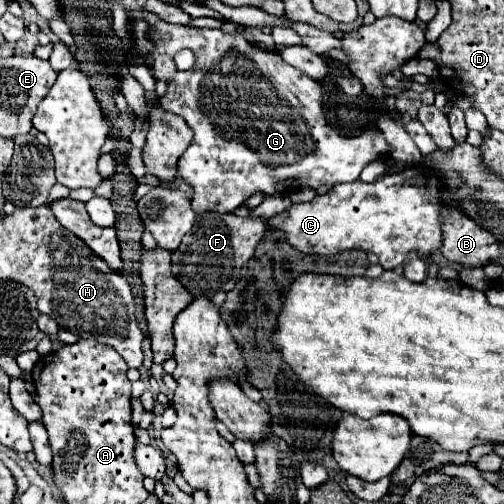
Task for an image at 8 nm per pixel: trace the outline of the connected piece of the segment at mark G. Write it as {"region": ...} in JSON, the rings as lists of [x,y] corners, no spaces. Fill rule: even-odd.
{"region":[[[131,7],[131,9],[129,9],[129,27],[131,27],[131,35],[133,35],[133,45],[135,45],[135,49],[137,49],[137,51],[139,51],[139,53],[141,53],[141,55],[143,55],[143,57],[149,57],[149,59],[153,59],[153,61],[149,61],[149,65],[151,65],[151,71],[153,71],[153,75],[155,75],[155,77],[157,77],[157,79],[167,79],[167,81],[169,81],[169,87],[167,87],[167,93],[165,93],[165,95],[163,95],[163,97],[161,97],[161,99],[159,99],[159,105],[161,105],[161,107],[163,107],[163,109],[165,109],[165,111],[171,111],[171,113],[175,113],[175,115],[181,115],[181,117],[183,117],[183,119],[185,119],[185,121],[187,121],[187,123],[189,123],[189,127],[191,127],[191,129],[193,129],[193,133],[195,133],[195,137],[193,137],[193,141],[191,141],[191,145],[189,145],[189,149],[187,149],[187,151],[185,151],[185,153],[183,153],[183,155],[181,155],[181,157],[179,157],[179,163],[177,163],[177,175],[179,175],[179,177],[181,177],[181,179],[183,179],[183,181],[185,181],[185,183],[187,183],[187,185],[191,185],[191,189],[193,189],[193,199],[191,199],[191,207],[193,207],[193,211],[195,211],[195,213],[197,213],[197,215],[203,215],[203,213],[211,213],[211,211],[215,211],[215,213],[233,213],[233,211],[235,211],[235,209],[237,209],[237,207],[239,207],[239,205],[243,205],[243,203],[245,203],[245,201],[247,201],[247,199],[249,199],[249,197],[251,197],[251,195],[253,195],[253,193],[257,193],[257,191],[261,191],[261,193],[265,193],[265,195],[273,195],[273,193],[283,193],[283,191],[289,191],[289,189],[291,189],[291,191],[293,191],[293,189],[301,189],[301,187],[313,187],[313,189],[317,189],[317,187],[319,187],[319,185],[329,185],[329,187],[333,187],[333,185],[337,185],[337,183],[345,183],[345,181],[355,181],[355,179],[359,179],[359,173],[361,173],[361,171],[363,171],[363,167],[365,167],[365,165],[367,165],[367,163],[369,163],[369,161],[373,161],[373,159],[377,159],[377,157],[379,157],[379,155],[383,155],[383,153],[389,153],[389,145],[387,145],[387,141],[385,141],[385,139],[383,139],[383,137],[381,137],[381,135],[377,135],[377,137],[369,137],[369,135],[357,135],[357,137],[345,137],[345,135],[339,135],[339,133],[337,133],[337,131],[335,131],[335,129],[331,129],[331,127],[329,127],[329,125],[327,125],[327,119],[325,119],[325,115],[323,115],[323,109],[321,109],[321,87],[319,87],[319,83],[317,83],[317,81],[313,81],[313,79],[311,79],[311,77],[309,77],[309,75],[305,75],[305,73],[301,73],[301,71],[299,71],[299,69],[295,69],[295,67],[291,67],[291,65],[289,65],[289,63],[285,63],[285,61],[283,61],[283,59],[281,59],[281,57],[279,57],[279,55],[277,55],[277,51],[265,51],[265,49],[257,49],[257,47],[255,47],[255,45],[251,45],[251,43],[247,43],[247,41],[245,41],[245,39],[243,39],[243,37],[237,37],[237,35],[225,35],[225,33],[221,33],[221,31],[219,31],[219,29],[197,29],[197,27],[189,27],[189,25],[175,25],[175,23],[167,23],[167,21],[163,21],[163,19],[159,19],[159,17],[157,17],[157,15],[155,15],[155,13],[151,13],[151,11],[147,11],[147,9],[143,9],[143,7]],[[181,49],[191,49],[191,51],[193,51],[193,53],[195,53],[195,57],[197,57],[197,63],[195,63],[195,67],[193,67],[193,69],[189,69],[189,71],[179,71],[179,73],[177,73],[177,69],[175,69],[175,61],[173,61],[173,55],[175,55],[175,53],[177,53],[177,51],[181,51]]]}

